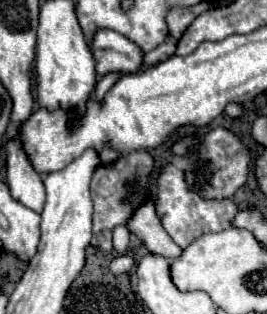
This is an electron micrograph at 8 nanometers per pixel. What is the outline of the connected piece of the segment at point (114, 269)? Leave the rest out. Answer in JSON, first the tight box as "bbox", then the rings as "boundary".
{"bbox":[111,255,135,275],"boundary":[[[117,255],[113,261],[111,261],[111,273],[113,275],[121,275],[121,273],[127,273],[131,267],[135,265],[133,257],[131,255]]]}

